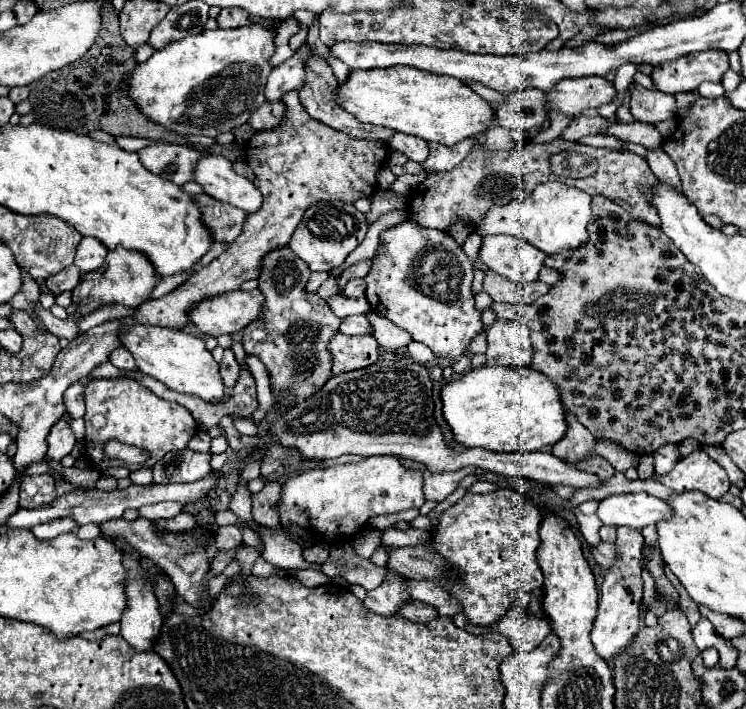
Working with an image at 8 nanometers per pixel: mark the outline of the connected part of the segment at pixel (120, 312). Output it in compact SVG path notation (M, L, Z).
M119 304L104 306L79 320L78 327L81 334L83 334L89 329L106 321L130 317L134 314L134 311L135 309L133 308L128 308Z

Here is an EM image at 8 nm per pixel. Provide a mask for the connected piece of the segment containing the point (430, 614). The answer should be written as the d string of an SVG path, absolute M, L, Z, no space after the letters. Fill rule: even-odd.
M413 600L411 604L407 604L407 610L403 610L403 616L409 618L409 620L427 624L427 622L435 620L439 614L437 614L437 610L435 610L433 606L427 606L427 604L423 604L423 602Z

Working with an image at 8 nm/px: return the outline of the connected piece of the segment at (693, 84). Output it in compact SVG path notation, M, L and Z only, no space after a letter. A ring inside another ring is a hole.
M707 50L703 54L687 54L675 62L663 62L663 66L653 68L651 80L659 92L693 92L701 82L721 82L727 70L727 54Z

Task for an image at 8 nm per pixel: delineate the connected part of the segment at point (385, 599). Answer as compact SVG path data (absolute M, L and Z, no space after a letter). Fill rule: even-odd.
M387 568L383 584L379 588L367 592L367 598L363 604L375 614L391 618L391 616L399 616L401 608L411 600L413 598L405 588L405 578L401 574L397 574L395 570Z

